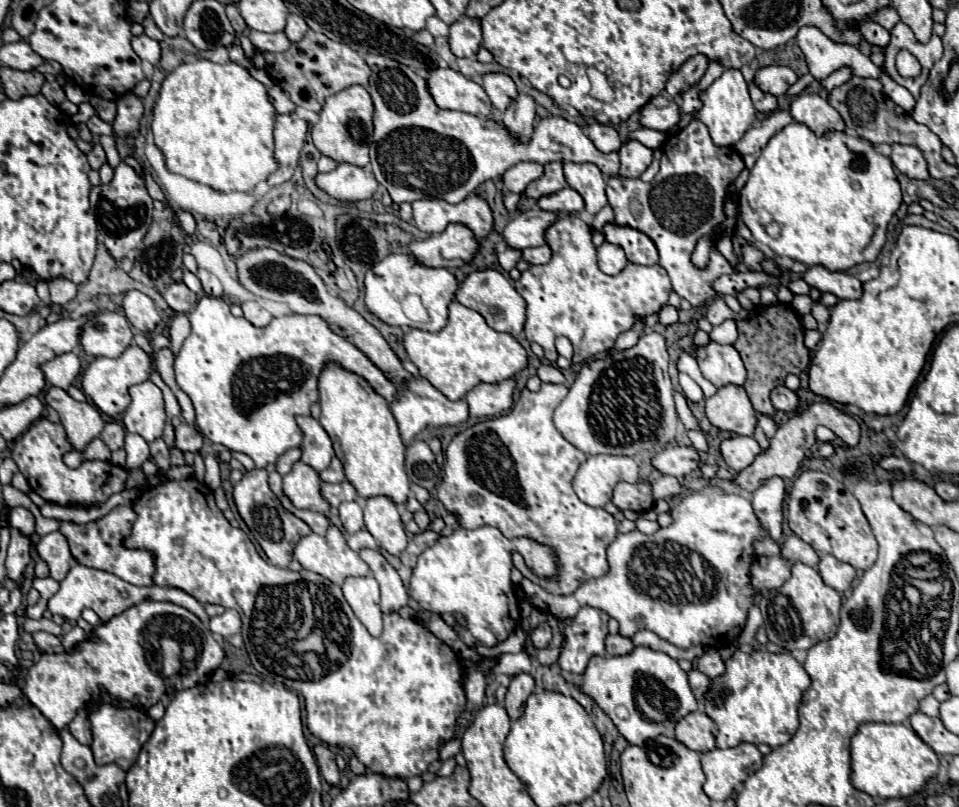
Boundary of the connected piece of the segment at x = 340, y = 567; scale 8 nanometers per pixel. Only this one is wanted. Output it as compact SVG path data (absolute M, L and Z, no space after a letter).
M330 525L326 535L310 533L294 547L294 559L308 571L314 571L336 585L342 585L346 577L366 577L368 565L346 545L346 539L338 527Z

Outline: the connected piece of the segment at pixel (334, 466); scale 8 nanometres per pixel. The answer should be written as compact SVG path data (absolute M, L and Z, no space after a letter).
M332 457L330 465L324 471L320 471L320 477L322 477L322 481L328 481L328 483L340 483L340 481L344 481L346 477L344 477L344 469L342 469L340 459Z

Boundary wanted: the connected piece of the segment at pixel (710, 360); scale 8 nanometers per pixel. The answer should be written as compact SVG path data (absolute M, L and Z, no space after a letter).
M710 341L708 345L694 347L694 353L702 375L718 389L728 383L744 385L746 369L740 359L740 353L732 345L720 345Z

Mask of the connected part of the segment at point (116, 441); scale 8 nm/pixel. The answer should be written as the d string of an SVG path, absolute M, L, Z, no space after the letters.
M108 421L104 425L104 431L100 433L100 439L108 445L110 451L116 451L116 449L124 447L124 435L126 435L126 431L122 425L118 425L116 421Z

